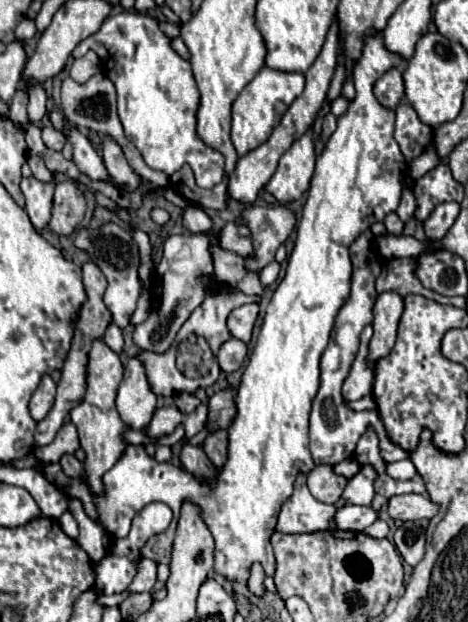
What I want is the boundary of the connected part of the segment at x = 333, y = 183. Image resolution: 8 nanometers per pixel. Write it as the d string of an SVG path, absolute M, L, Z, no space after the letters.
M377 31L377 33L373 33L373 35L367 35L367 37L363 39L361 57L353 63L353 69L351 69L351 79L353 79L353 85L355 85L357 95L355 95L353 101L349 101L347 111L345 111L341 117L337 117L337 129L335 129L335 133L327 139L325 149L323 149L323 153L321 153L319 159L317 159L315 177L313 177L311 187L309 187L309 195L307 195L307 201L305 201L305 207L303 207L303 215L301 215L301 221L299 221L299 227L297 227L297 239L295 239L295 247L293 247L293 251L291 251L291 255L289 255L289 263L287 263L285 277L281 279L281 283L277 285L277 289L275 289L275 293L273 293L273 297L271 297L271 301L269 301L269 307L267 307L267 311L265 311L265 319L263 319L263 325L261 325L261 331L259 331L259 337L257 337L257 345L255 345L255 349L253 349L253 353L251 353L251 357L249 357L249 365L247 365L247 369L245 369L245 373L243 373L243 377L241 377L241 385L239 385L237 399L235 399L235 401L237 401L237 415L235 415L235 419L233 419L233 423L231 423L231 427L229 427L229 457L227 457L227 463L223 465L223 469L217 473L217 479L215 479L213 483L209 483L209 485L203 485L203 483L195 481L195 477L193 477L191 473L183 471L181 467L175 467L175 465L171 465L171 463L159 463L159 461L155 461L153 457L149 457L149 455L145 453L143 445L127 445L125 451L123 451L123 455L119 457L119 461L103 475L103 493L101 493L101 495L95 495L95 493L93 493L93 503L95 503L95 507L97 507L99 521L101 521L101 525L103 525L107 531L111 531L115 537L127 537L129 527L131 527L131 519L133 519L133 515L139 511L139 505L149 505L149 503L153 503L153 501L161 501L161 503L165 503L165 505L171 507L171 511L173 511L173 521L171 521L169 529L163 531L161 535L151 537L151 541L147 541L147 545L141 549L143 557L153 559L155 563L169 563L169 561L171 561L171 545L173 545L175 525L177 525L177 519L179 519L179 507L181 507L181 503L183 503L185 499L191 499L193 503L197 503L197 505L201 507L203 519L205 519L205 523L207 523L207 527L209 527L209 531L211 531L211 535L213 535L213 539L215 539L215 571L217 571L217 573L221 573L225 579L235 579L235 581L245 583L245 581L249 579L249 567L251 567L253 561L259 561L259 563L263 565L263 569L265 569L267 575L273 575L273 571L275 571L275 555L273 555L269 537L271 537L273 531L275 531L275 523L277 523L279 509L281 509L283 501L287 501L287 499L291 497L291 493L293 493L293 483L295 483L297 473L299 473L301 469L313 469L313 467L315 467L315 463L313 463L313 459L311 459L311 453L309 453L309 433L307 433L307 429L309 429L309 413L311 413L311 401L313 401L313 397L315 397L315 393L317 393L317 389L319 389L319 359L321 359L321 353L325 351L325 347L327 347L327 343L329 343L329 335L331 335L331 329L333 329L337 311L341 309L341 305L343 305L343 303L347 301L347 297L349 297L349 285L351 285L349 245L351 245L371 223L383 221L383 219L389 215L389 211L395 211L397 205L399 205L399 199L401 199L401 191L403 191L401 181L403 181L403 177L405 177L405 159L403 159L403 155L401 155L401 151L399 151L399 145L397 145L395 139L393 139L395 113L393 113L391 109L379 105L379 101L377 101L375 95L373 95L373 83L375 83L385 71L389 71L389 69L395 67L395 65L405 65L405 61L403 61L397 53L387 51L387 47L385 47L385 43L383 43L383 33L381 33L381 31Z

